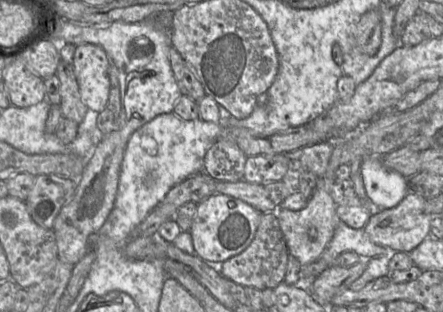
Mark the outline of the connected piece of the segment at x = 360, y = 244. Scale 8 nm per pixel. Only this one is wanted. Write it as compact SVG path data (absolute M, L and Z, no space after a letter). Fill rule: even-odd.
M338 221L334 235L321 256L328 265L332 265L345 251L353 251L364 260L391 253L387 248L374 243L364 228L353 229Z

